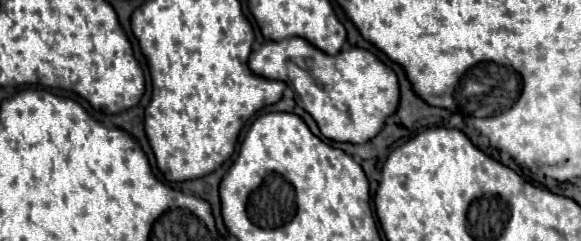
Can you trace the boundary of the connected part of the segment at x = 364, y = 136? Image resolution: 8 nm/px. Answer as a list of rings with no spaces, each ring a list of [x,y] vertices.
[[[294,36],[280,42],[266,42],[254,50],[250,54],[250,70],[258,76],[286,82],[296,94],[296,104],[318,122],[326,138],[336,142],[364,144],[372,140],[400,104],[396,72],[364,48],[346,48],[330,56],[308,40]]]

